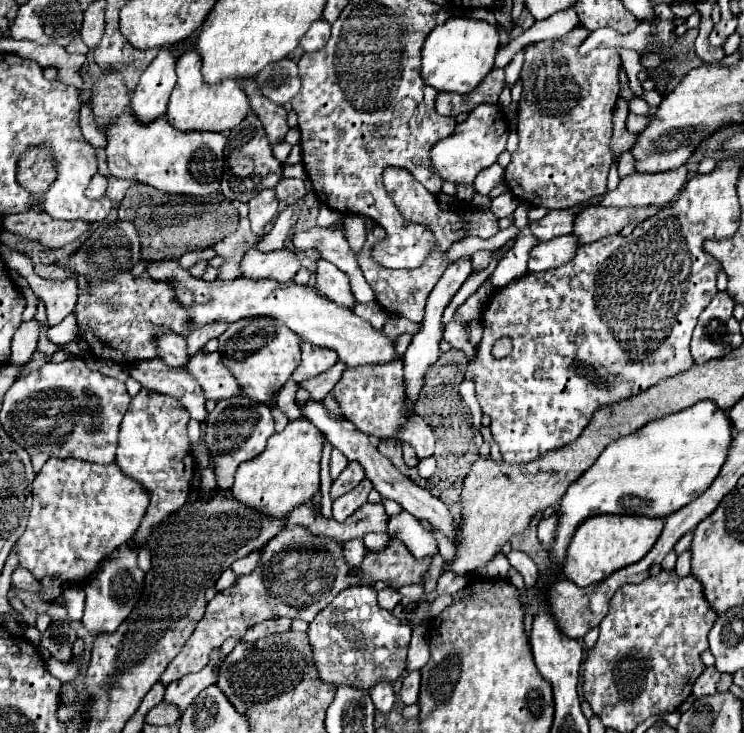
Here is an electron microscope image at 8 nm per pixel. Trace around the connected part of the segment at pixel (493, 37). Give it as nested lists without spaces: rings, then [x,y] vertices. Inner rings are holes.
[[[452,16],[448,22],[436,26],[422,48],[422,78],[428,86],[434,86],[438,92],[472,92],[486,74],[494,68],[494,58],[498,52],[498,28],[474,18]]]

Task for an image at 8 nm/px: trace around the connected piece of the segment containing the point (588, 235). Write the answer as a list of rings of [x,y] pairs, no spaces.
[[[592,206],[584,208],[576,222],[574,222],[574,236],[582,244],[590,244],[594,240],[600,240],[602,236],[620,234],[620,230],[628,224],[640,224],[646,218],[652,218],[658,214],[664,206],[644,206],[644,208],[604,208],[604,206]]]

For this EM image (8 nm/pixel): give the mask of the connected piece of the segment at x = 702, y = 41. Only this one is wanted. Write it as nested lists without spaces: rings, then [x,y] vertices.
[[[710,18],[710,22],[702,22],[702,24],[706,24],[706,28],[700,28],[700,34],[698,34],[698,38],[696,38],[696,54],[700,56],[700,60],[704,60],[706,64],[718,64],[726,54],[724,54],[724,48],[722,46],[710,46],[710,42],[708,42],[708,36],[710,36],[710,32],[712,32],[712,26],[714,26],[714,22],[712,22],[712,18]]]

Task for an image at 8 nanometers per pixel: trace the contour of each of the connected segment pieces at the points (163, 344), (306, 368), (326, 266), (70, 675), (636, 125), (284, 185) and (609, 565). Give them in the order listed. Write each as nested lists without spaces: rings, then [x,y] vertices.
[[[172,332],[162,334],[162,338],[158,338],[158,356],[168,364],[168,366],[184,366],[190,360],[190,354],[186,350],[186,338],[176,336]]]
[[[302,342],[302,362],[300,366],[294,370],[292,378],[296,382],[304,382],[310,380],[322,372],[326,372],[330,366],[334,366],[338,362],[338,354],[330,348],[320,348],[314,346],[310,342]]]
[[[318,260],[318,270],[316,270],[316,290],[320,294],[326,294],[326,298],[330,298],[332,302],[336,302],[338,306],[344,308],[352,308],[356,304],[354,294],[350,290],[350,280],[348,276],[338,270],[334,264],[330,264],[328,260]]]
[[[48,658],[48,660],[46,660],[46,668],[48,668],[48,672],[50,672],[52,676],[56,676],[58,680],[62,680],[62,682],[72,682],[72,680],[78,676],[82,664],[80,664],[76,658],[72,658],[70,662],[62,662],[62,660],[56,660],[56,658]]]
[[[630,113],[627,117],[626,128],[633,134],[638,135],[647,126],[651,116]]]
[[[292,178],[292,180],[280,180],[276,186],[276,196],[282,206],[290,206],[294,202],[300,202],[306,196],[304,180]]]
[[[628,514],[592,516],[576,530],[568,546],[564,576],[576,582],[580,588],[598,584],[612,572],[628,564],[640,562],[640,558],[644,558],[656,544],[662,528],[664,528],[664,518],[646,518],[646,516],[628,516]]]

